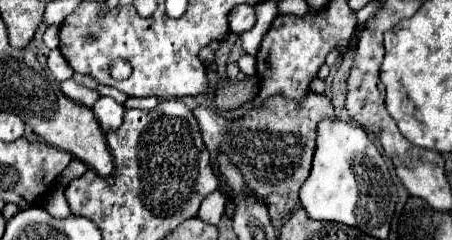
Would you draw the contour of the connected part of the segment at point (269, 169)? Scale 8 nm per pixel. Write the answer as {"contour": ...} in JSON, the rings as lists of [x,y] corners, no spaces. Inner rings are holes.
{"contour":[[[312,91],[304,99],[304,105],[292,105],[292,101],[280,101],[280,97],[272,97],[272,105],[264,105],[264,109],[258,111],[252,109],[248,115],[236,121],[226,121],[210,107],[196,107],[192,113],[198,119],[212,165],[218,151],[228,153],[244,173],[256,197],[268,205],[272,221],[288,217],[300,203],[298,191],[310,175],[318,123],[322,119],[336,119],[330,99]]]}

